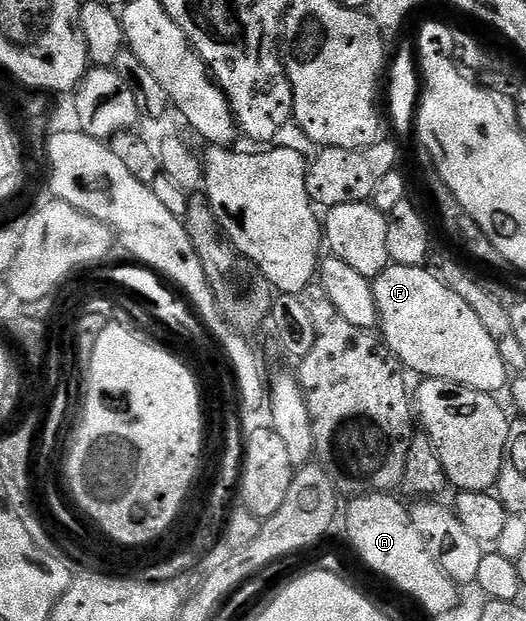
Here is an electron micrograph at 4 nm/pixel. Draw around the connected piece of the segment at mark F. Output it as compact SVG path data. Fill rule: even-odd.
M391 264L375 277L373 287L382 339L404 369L412 368L419 378L448 380L478 392L499 394L508 387L509 369L501 362L497 342L489 338L468 304L426 267Z

